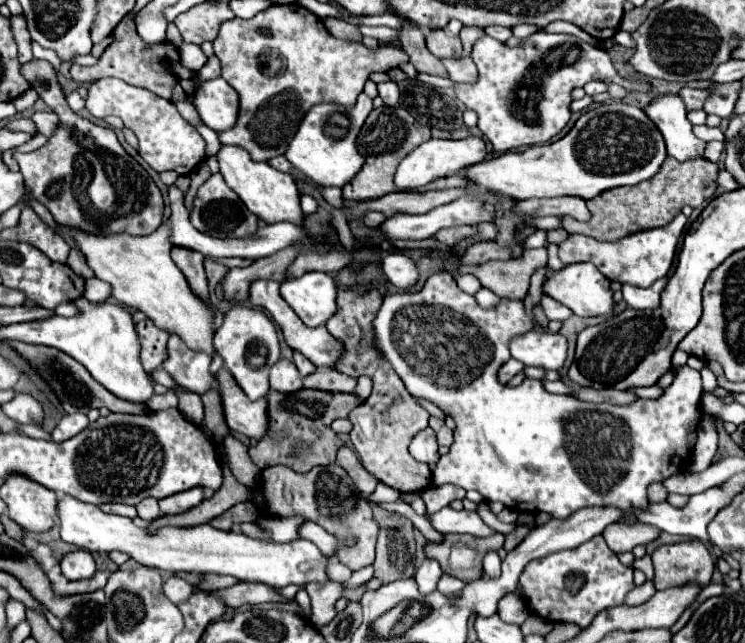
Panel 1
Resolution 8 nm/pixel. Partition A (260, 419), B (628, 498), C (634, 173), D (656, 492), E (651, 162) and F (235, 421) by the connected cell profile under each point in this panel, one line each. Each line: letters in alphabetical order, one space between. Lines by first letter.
A F
B
C E
D

